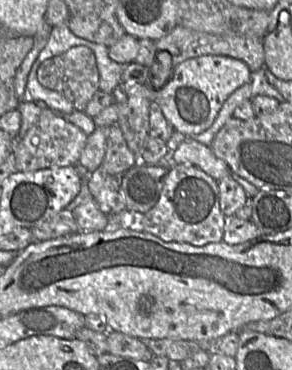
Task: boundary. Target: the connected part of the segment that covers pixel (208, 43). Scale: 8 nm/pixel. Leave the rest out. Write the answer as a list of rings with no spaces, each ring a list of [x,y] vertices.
[[[177,25],[166,36],[154,40],[157,51],[168,51],[172,56],[172,67],[175,69],[185,60],[202,55],[223,55],[245,62],[252,73],[264,68],[264,45],[263,40],[248,35],[215,35],[199,32]]]

